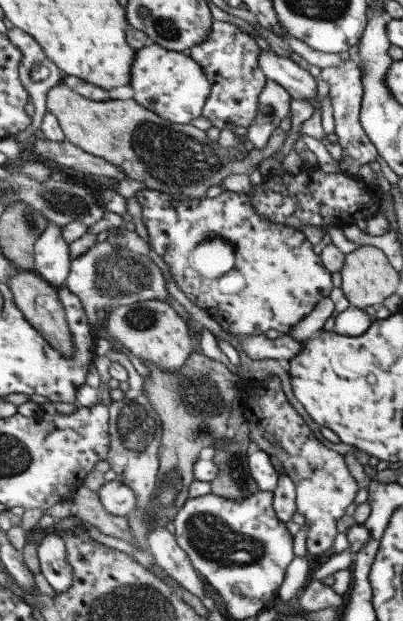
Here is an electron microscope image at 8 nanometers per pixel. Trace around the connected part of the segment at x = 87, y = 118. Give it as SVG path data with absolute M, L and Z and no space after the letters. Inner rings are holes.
M59 82L46 93L45 105L46 111L56 117L69 143L112 163L127 179L135 179L146 188L167 195L181 193L189 200L202 198L209 187L220 185L227 175L249 176L251 168L271 156L288 136L276 127L263 148L252 148L242 159L234 160L229 157L228 148L220 147L217 141L209 141L203 131L191 124L169 123L133 98L91 101Z

